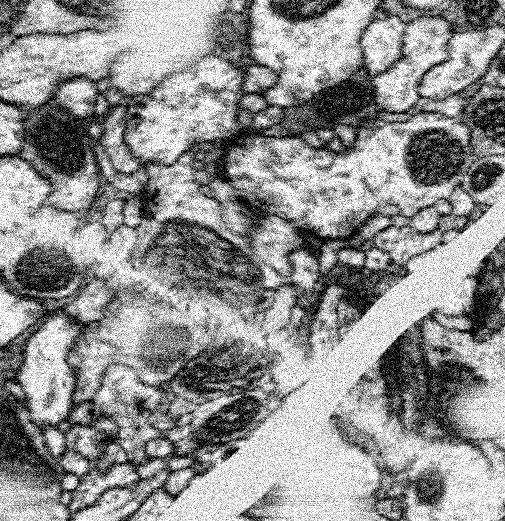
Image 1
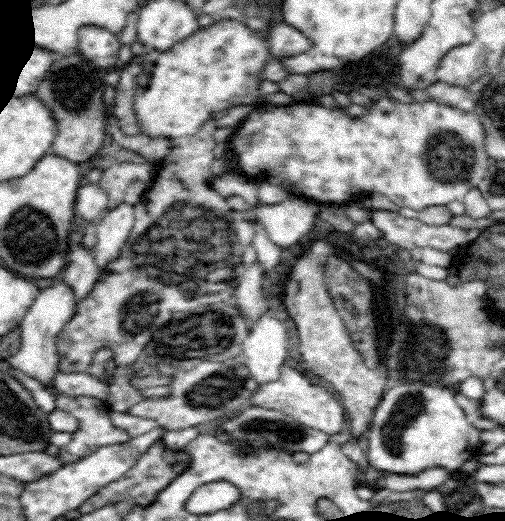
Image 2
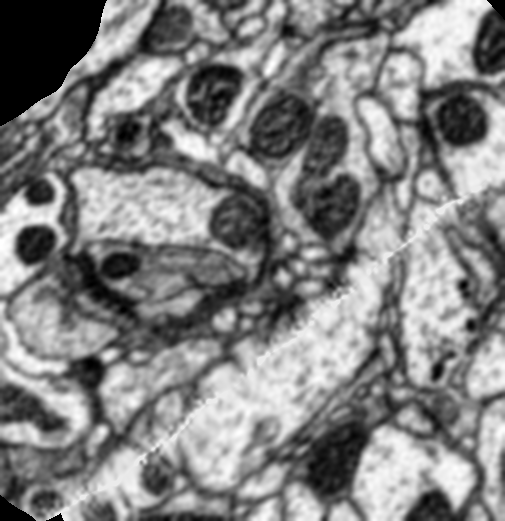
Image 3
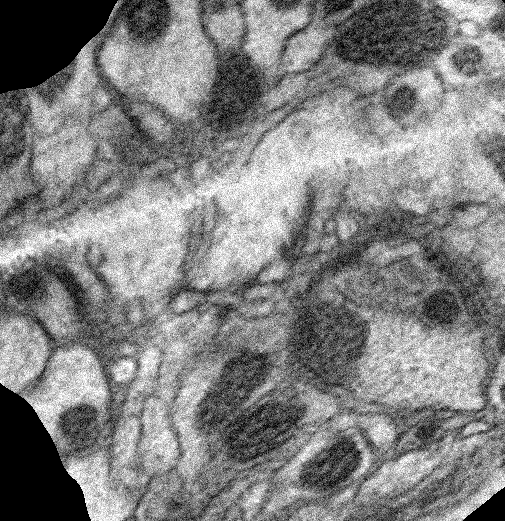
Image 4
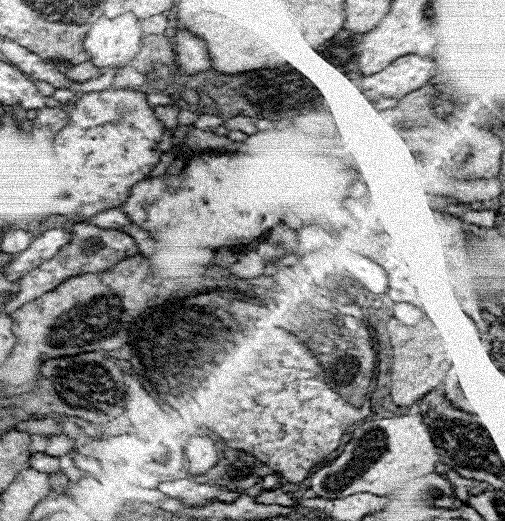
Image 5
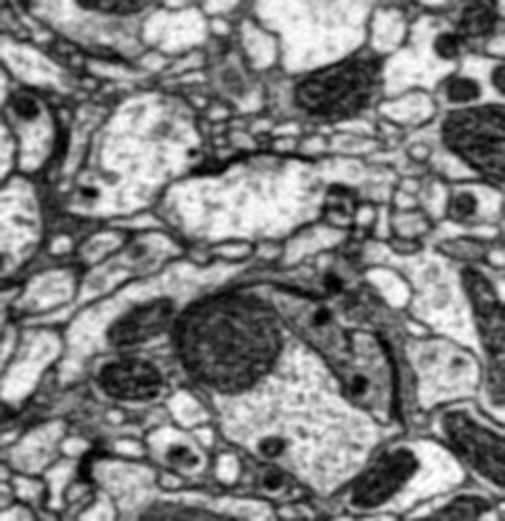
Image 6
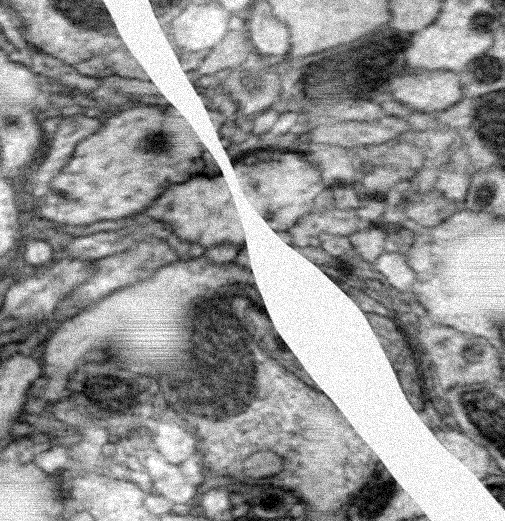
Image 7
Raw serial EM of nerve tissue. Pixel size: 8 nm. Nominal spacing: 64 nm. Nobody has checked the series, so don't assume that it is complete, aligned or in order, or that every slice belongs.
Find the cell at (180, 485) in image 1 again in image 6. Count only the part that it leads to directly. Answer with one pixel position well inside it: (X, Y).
(168, 481)

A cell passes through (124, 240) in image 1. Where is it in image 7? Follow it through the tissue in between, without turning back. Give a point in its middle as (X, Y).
(0, 408)

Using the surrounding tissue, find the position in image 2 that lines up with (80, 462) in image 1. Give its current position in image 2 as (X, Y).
(72, 423)

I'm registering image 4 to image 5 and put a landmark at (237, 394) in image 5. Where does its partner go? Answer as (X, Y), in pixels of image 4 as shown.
(385, 374)

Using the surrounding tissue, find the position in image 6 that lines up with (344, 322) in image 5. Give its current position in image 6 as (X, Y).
(354, 338)

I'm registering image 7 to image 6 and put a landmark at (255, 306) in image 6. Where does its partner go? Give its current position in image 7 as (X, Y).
(232, 324)

